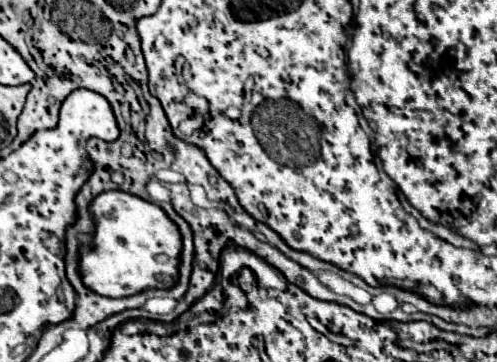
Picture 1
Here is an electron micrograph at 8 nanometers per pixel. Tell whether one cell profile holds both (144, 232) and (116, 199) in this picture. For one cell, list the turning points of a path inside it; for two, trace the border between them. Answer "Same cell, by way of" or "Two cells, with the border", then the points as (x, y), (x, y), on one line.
Same cell, by way of (126, 219)

